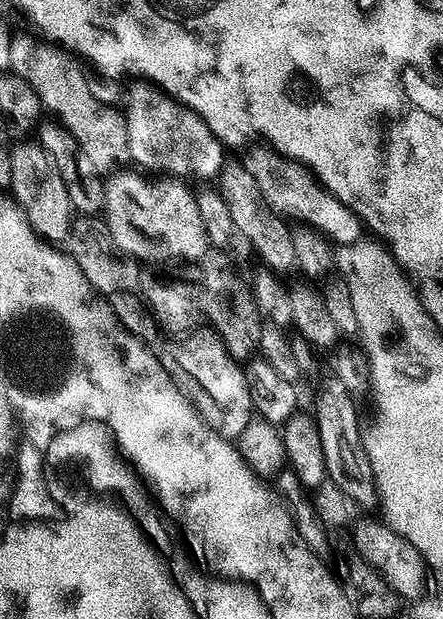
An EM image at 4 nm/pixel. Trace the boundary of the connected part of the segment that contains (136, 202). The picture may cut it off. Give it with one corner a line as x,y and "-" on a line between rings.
118,169
109,176
110,179
106,183
106,192
103,190
100,195
101,202
104,204
104,218
106,227
112,233
112,241
116,241
116,245
125,255
130,255
133,259
137,259
146,265
158,265
154,263
166,263
169,259
182,259
178,261
200,261
206,256
208,250
208,240
206,238
206,230
204,229
204,221
200,217
200,209
196,209
196,199
194,191
191,188
186,188
181,178
178,177
151,177
149,174
143,173
141,170
133,169
134,171
122,171
126,169

